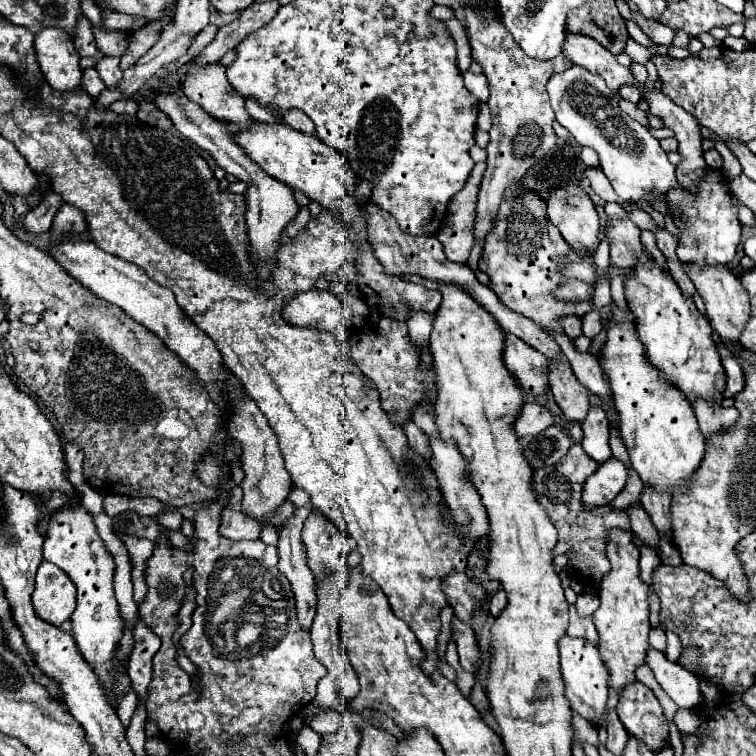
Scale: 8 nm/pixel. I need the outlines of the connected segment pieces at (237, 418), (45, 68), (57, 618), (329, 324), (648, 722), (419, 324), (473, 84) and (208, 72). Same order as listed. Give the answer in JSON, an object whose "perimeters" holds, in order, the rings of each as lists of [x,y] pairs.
{"perimeters":[[[[244,396],[240,402],[234,404],[234,408],[230,410],[228,416],[228,432],[230,436],[242,444],[242,470],[244,470],[244,482],[242,482],[242,490],[244,490],[244,500],[242,500],[242,508],[248,516],[252,516],[254,520],[258,520],[262,524],[262,536],[260,540],[264,544],[276,544],[278,542],[278,528],[272,528],[266,522],[266,516],[274,514],[274,510],[288,498],[290,492],[290,474],[284,468],[284,460],[282,454],[278,450],[278,442],[276,436],[272,432],[272,428],[268,426],[266,418],[260,414],[258,406]]],[[[54,28],[42,30],[42,34],[36,34],[34,38],[34,48],[40,70],[54,90],[66,92],[82,88],[82,68],[78,66],[80,56],[70,36]]],[[[44,560],[36,572],[32,604],[38,616],[42,616],[52,626],[60,626],[72,616],[76,608],[76,586],[70,582],[66,572]]],[[[308,290],[286,298],[282,318],[298,328],[316,328],[336,332],[342,322],[342,302],[326,290]]],[[[640,682],[628,684],[618,700],[618,716],[626,730],[646,742],[652,752],[660,752],[668,742],[668,720],[652,690]]],[[[416,312],[408,318],[410,338],[420,348],[428,346],[428,338],[430,338],[430,332],[432,332],[432,322],[434,322],[434,316],[426,314],[426,312]]],[[[466,70],[462,76],[464,76],[466,88],[468,88],[480,102],[488,102],[490,88],[486,76],[484,76],[484,74],[474,74],[474,72],[470,72],[470,70]]],[[[220,64],[194,66],[182,92],[222,122],[232,122],[240,130],[248,130],[254,124],[254,118],[244,108],[244,98],[234,94],[234,88],[226,82],[226,70]]]]}

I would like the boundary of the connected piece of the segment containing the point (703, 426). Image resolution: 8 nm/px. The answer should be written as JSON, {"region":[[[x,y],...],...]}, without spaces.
{"region":[[[696,398],[692,402],[692,406],[696,412],[698,424],[700,424],[700,432],[704,436],[726,430],[738,418],[738,410],[734,410],[734,408],[712,408],[710,402],[706,402],[704,398]]]}

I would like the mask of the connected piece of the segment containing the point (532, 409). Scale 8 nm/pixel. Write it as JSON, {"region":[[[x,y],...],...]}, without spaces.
{"region":[[[536,402],[524,404],[518,420],[516,420],[516,434],[518,436],[528,436],[528,434],[540,434],[548,426],[552,426],[554,416],[546,406],[540,406]]]}

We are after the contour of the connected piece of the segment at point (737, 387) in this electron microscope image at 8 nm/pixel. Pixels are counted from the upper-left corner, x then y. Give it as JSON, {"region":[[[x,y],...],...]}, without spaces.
{"region":[[[718,342],[718,354],[720,354],[720,360],[722,360],[722,366],[724,366],[724,372],[726,372],[726,388],[724,388],[724,396],[730,398],[734,394],[738,394],[744,386],[744,378],[742,378],[742,368],[738,366],[736,358],[732,356],[732,352],[722,344]]]}

